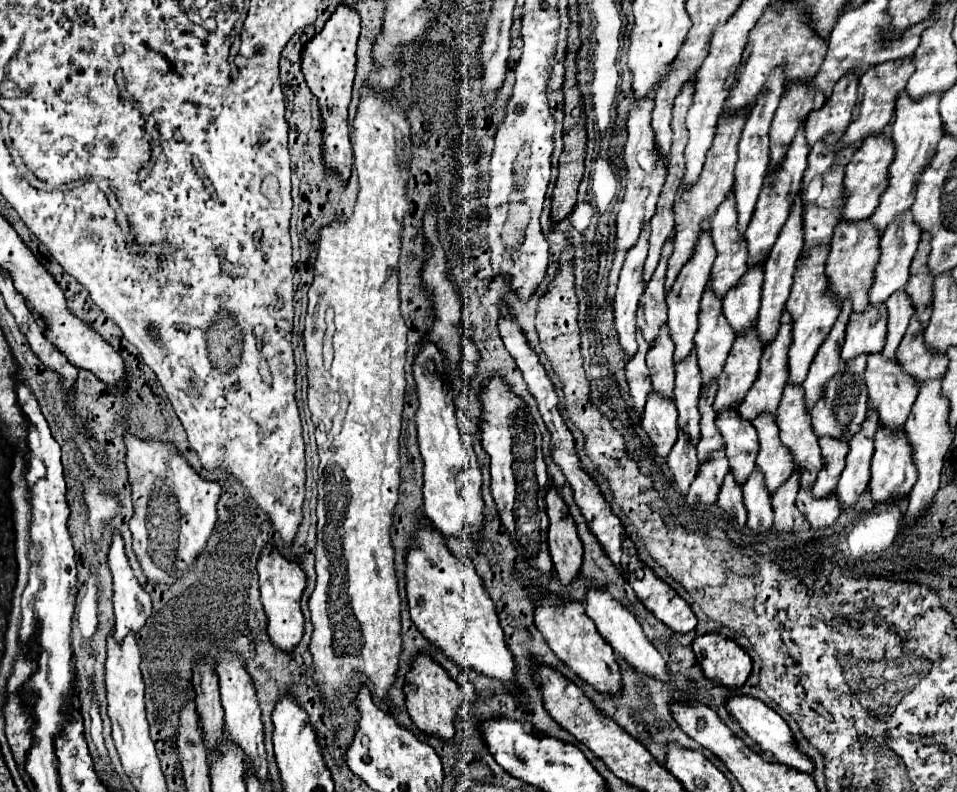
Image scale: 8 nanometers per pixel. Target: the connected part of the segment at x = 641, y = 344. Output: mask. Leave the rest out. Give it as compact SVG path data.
M638 330L638 352L634 358L626 364L626 378L630 384L630 396L634 400L634 412L642 414L646 396L650 392L650 372L646 368L646 352L650 350L650 344L644 342L642 332Z

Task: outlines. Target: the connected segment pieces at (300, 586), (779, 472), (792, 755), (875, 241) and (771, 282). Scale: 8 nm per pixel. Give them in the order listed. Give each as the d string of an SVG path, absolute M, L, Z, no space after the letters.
M266 544L258 558L258 574L260 574L260 592L264 612L268 616L268 634L272 644L282 650L294 650L298 646L304 632L304 616L300 612L300 598L306 588L306 574L300 568L298 560L284 558L272 544Z
M758 416L758 420L752 420L752 424L760 436L756 468L764 474L768 490L774 492L790 478L794 460L790 460L790 452L786 452L786 446L778 440L778 424L774 416Z
M730 696L726 700L726 708L728 712L732 714L732 718L742 726L742 730L760 744L760 748L766 752L770 752L778 762L790 766L790 768L796 768L800 772L806 772L806 774L812 774L814 772L814 766L812 766L812 760L808 756L804 756L798 746L794 744L792 740L792 734L790 734L790 728L788 724L784 722L784 718L774 712L770 706L766 706L762 700L758 698L752 698L752 696Z
M842 220L834 228L832 236L832 250L826 264L826 274L830 276L830 290L834 296L838 296L840 302L846 298L852 300L852 306L856 312L864 310L866 304L866 292L870 290L870 284L874 284L874 264L878 264L878 244L880 244L878 232L874 232L874 226L870 226L868 220L862 224L842 224Z
M796 196L794 208L790 208L790 216L786 224L782 226L782 232L778 234L778 244L774 244L764 264L764 290L762 290L762 306L758 314L758 336L762 344L768 344L778 334L780 316L786 306L786 296L790 294L790 288L792 288L792 276L794 276L800 254L802 254L802 204L798 204L798 196Z

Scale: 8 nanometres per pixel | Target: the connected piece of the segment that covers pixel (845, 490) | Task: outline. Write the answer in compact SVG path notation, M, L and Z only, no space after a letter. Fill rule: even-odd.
M868 408L866 420L862 422L862 432L858 432L854 440L850 440L846 468L836 486L840 504L854 504L870 482L870 460L874 454L872 438L876 430L878 430L878 416L874 416L874 412L870 412Z

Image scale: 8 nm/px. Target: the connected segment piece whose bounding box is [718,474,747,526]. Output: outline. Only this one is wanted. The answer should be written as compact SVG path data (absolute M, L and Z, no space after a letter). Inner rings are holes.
M732 474L726 476L722 488L720 488L720 496L718 496L718 504L720 508L724 508L728 514L736 514L736 520L740 526L746 526L747 511L742 502L742 486L734 480Z

